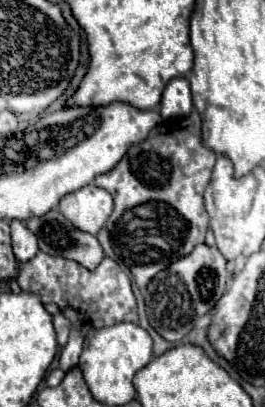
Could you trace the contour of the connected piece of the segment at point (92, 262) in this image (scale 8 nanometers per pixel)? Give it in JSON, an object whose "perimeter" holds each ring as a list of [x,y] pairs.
{"perimeter":[[[56,208],[46,216],[30,218],[26,226],[38,236],[40,250],[50,256],[76,260],[88,270],[94,270],[104,258],[102,246],[96,236],[74,228]]]}

